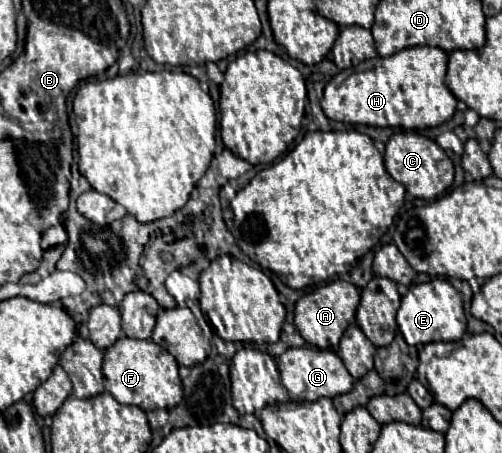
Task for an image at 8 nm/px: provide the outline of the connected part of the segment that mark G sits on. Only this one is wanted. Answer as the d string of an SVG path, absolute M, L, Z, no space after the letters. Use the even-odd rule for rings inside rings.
M288 348L282 356L276 358L282 384L286 386L290 400L294 402L314 402L318 398L334 398L346 394L354 386L354 378L344 368L342 360L332 350L318 348Z

